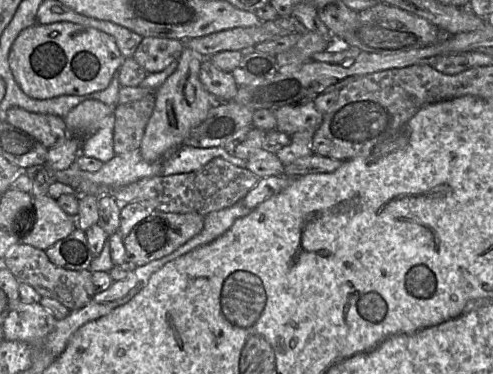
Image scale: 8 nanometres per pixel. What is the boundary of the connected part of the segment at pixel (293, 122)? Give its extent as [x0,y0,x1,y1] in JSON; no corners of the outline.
[274,100,323,135]

